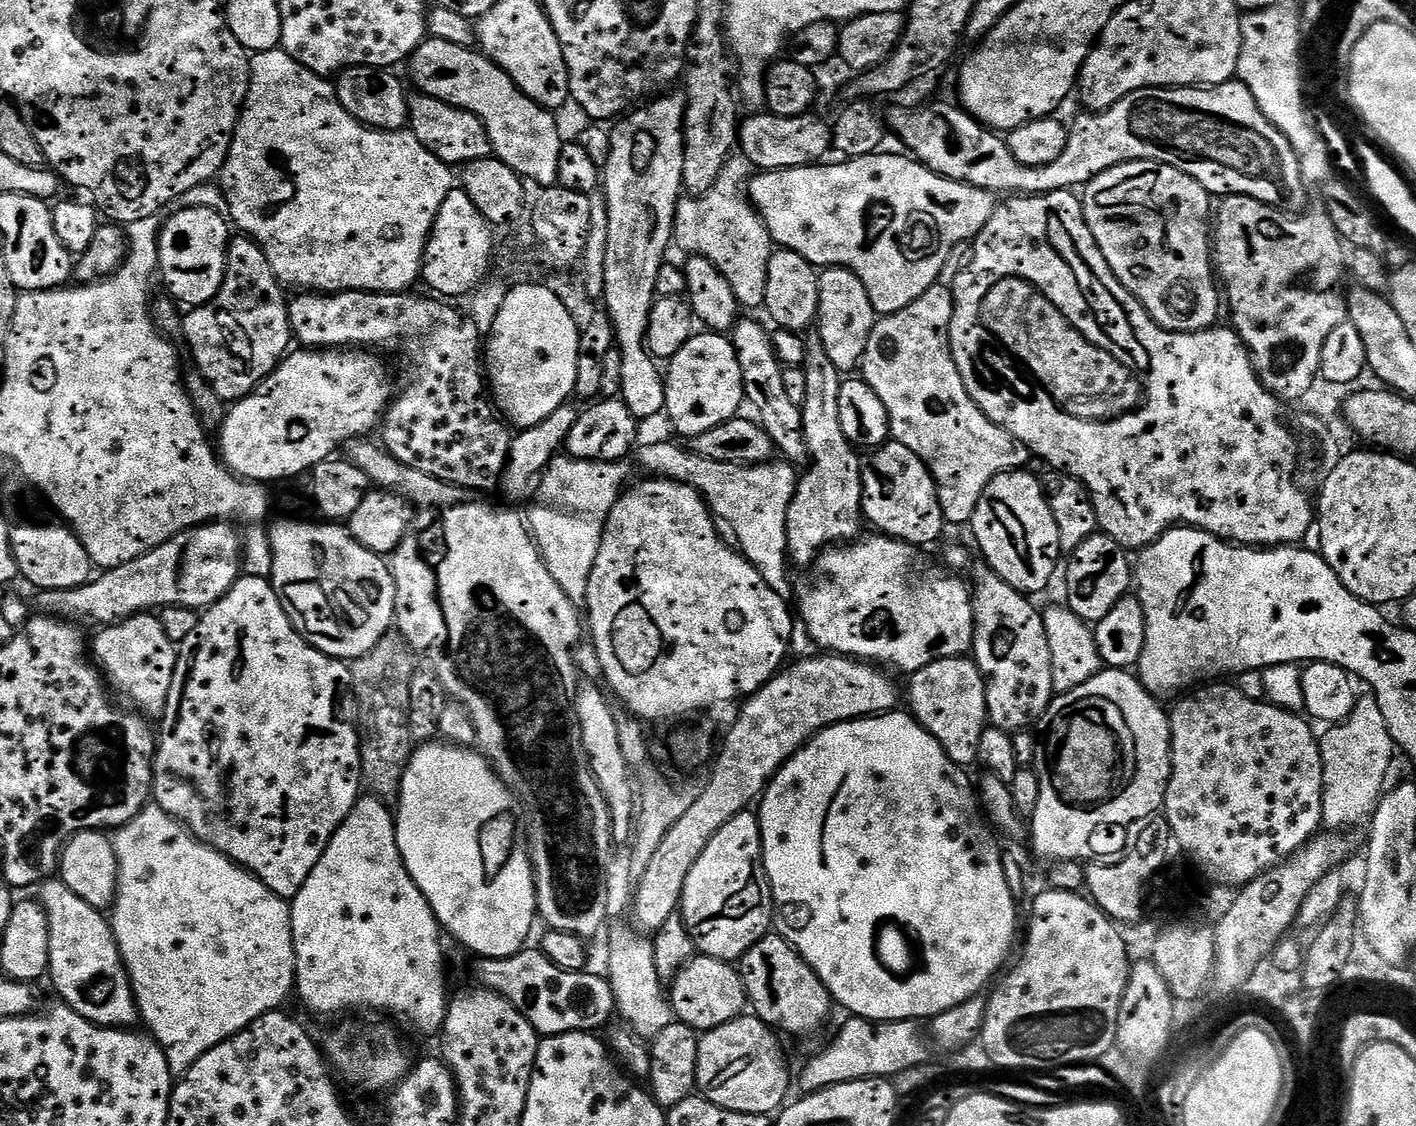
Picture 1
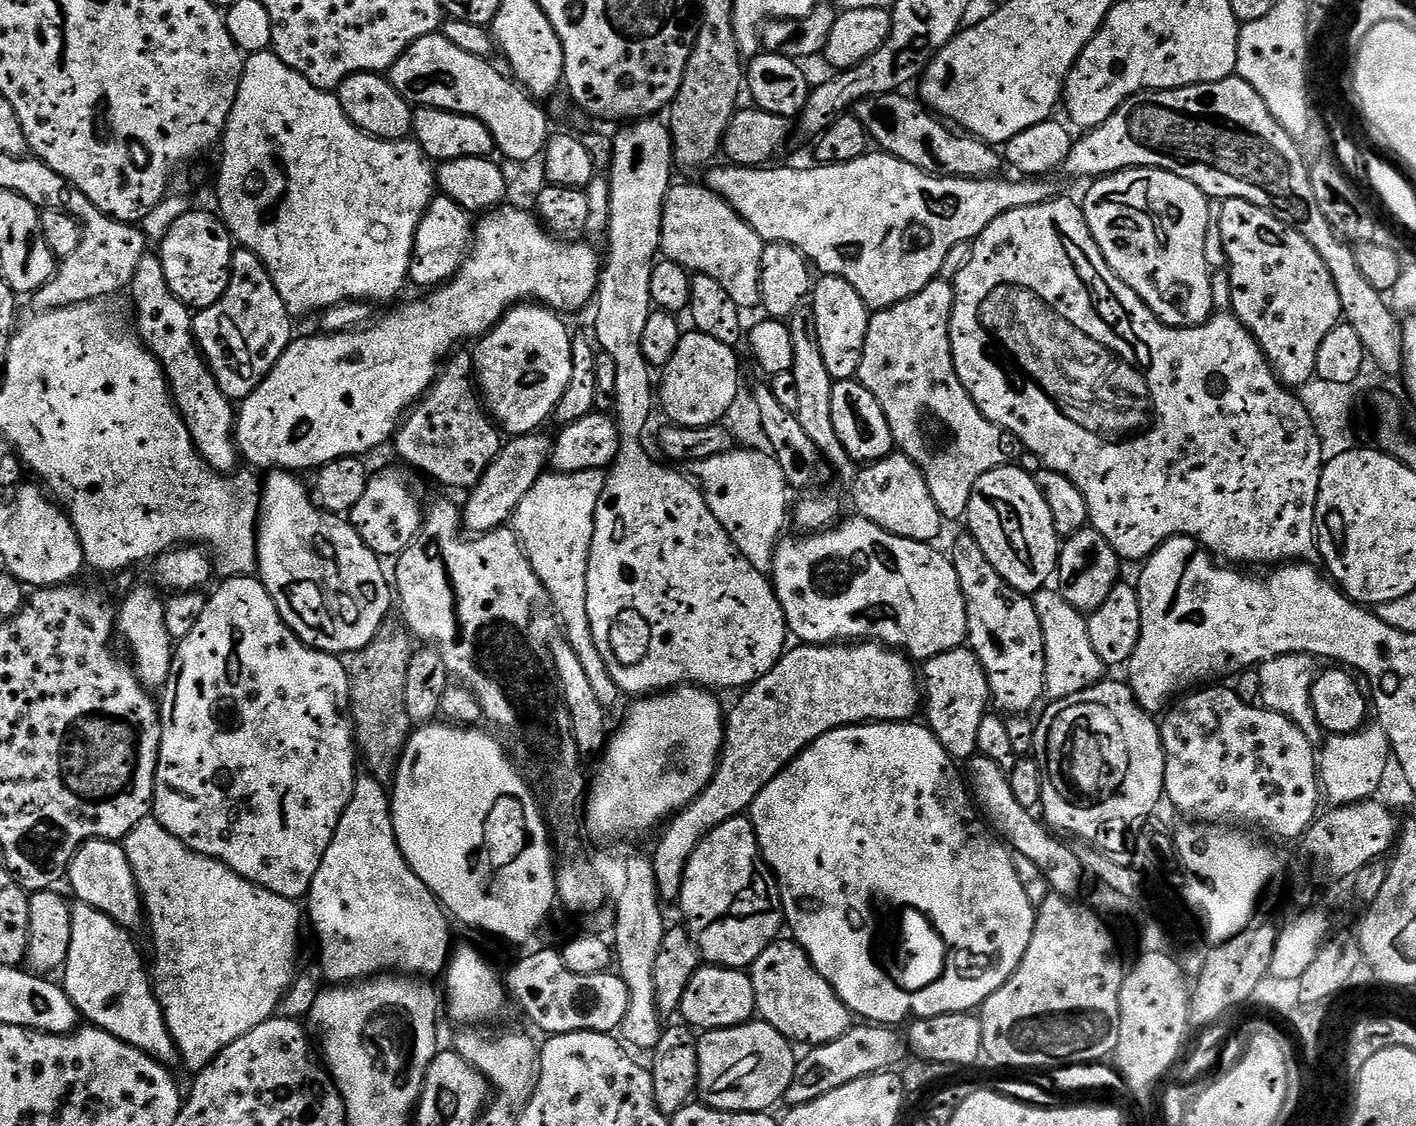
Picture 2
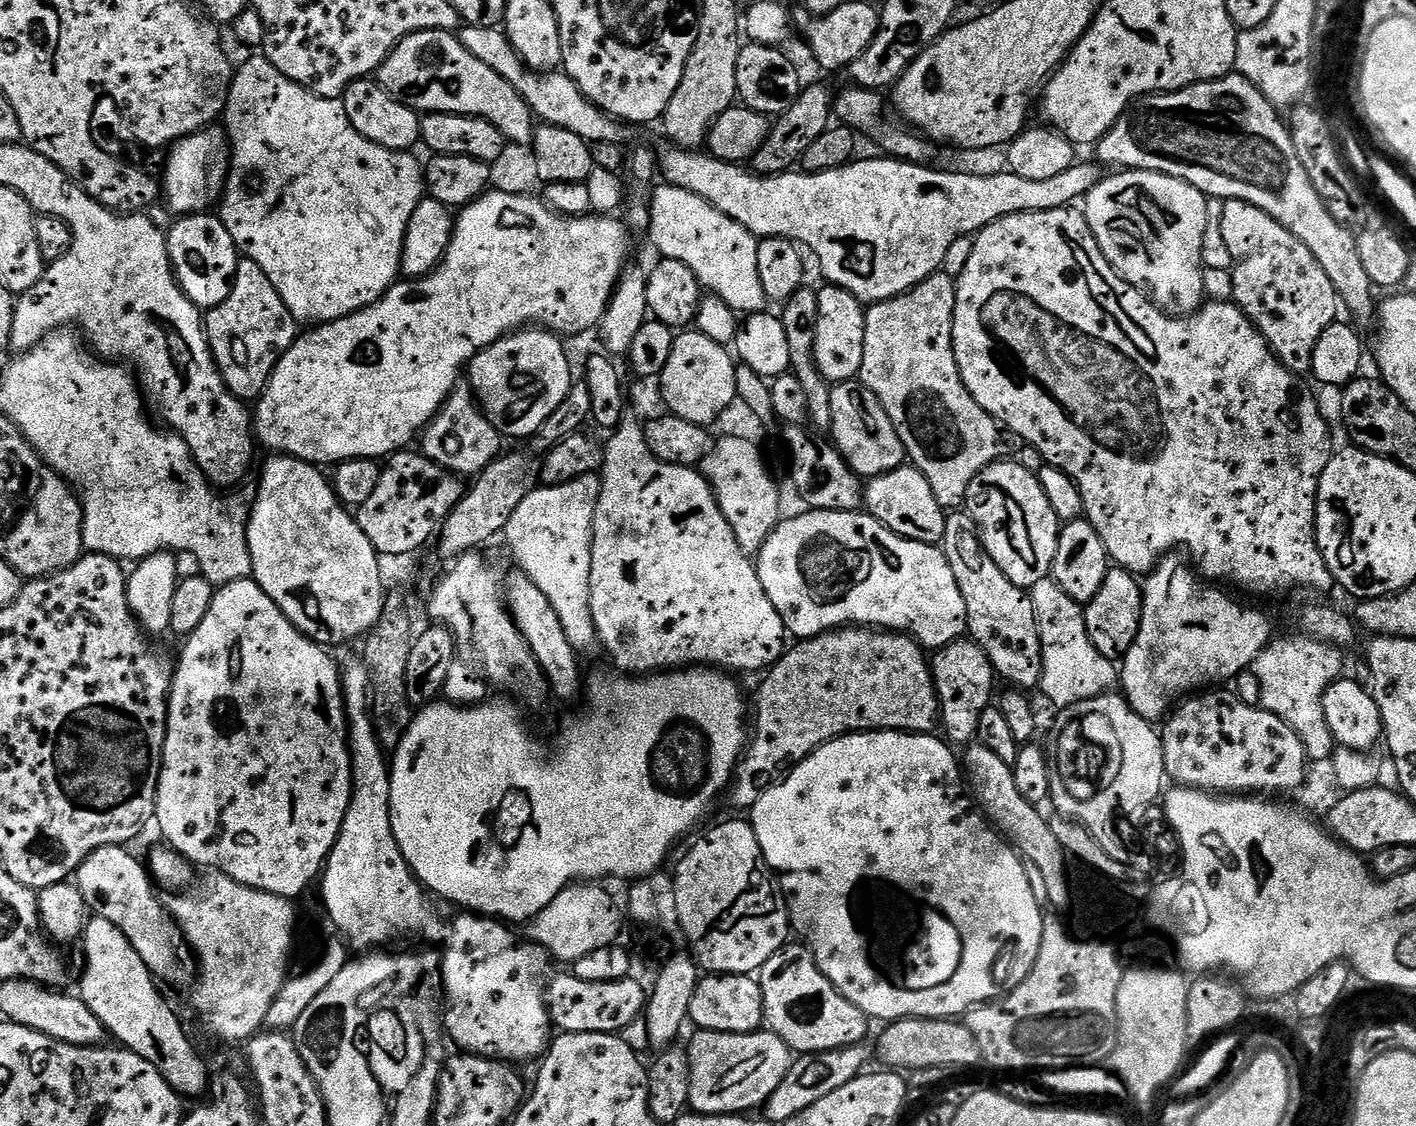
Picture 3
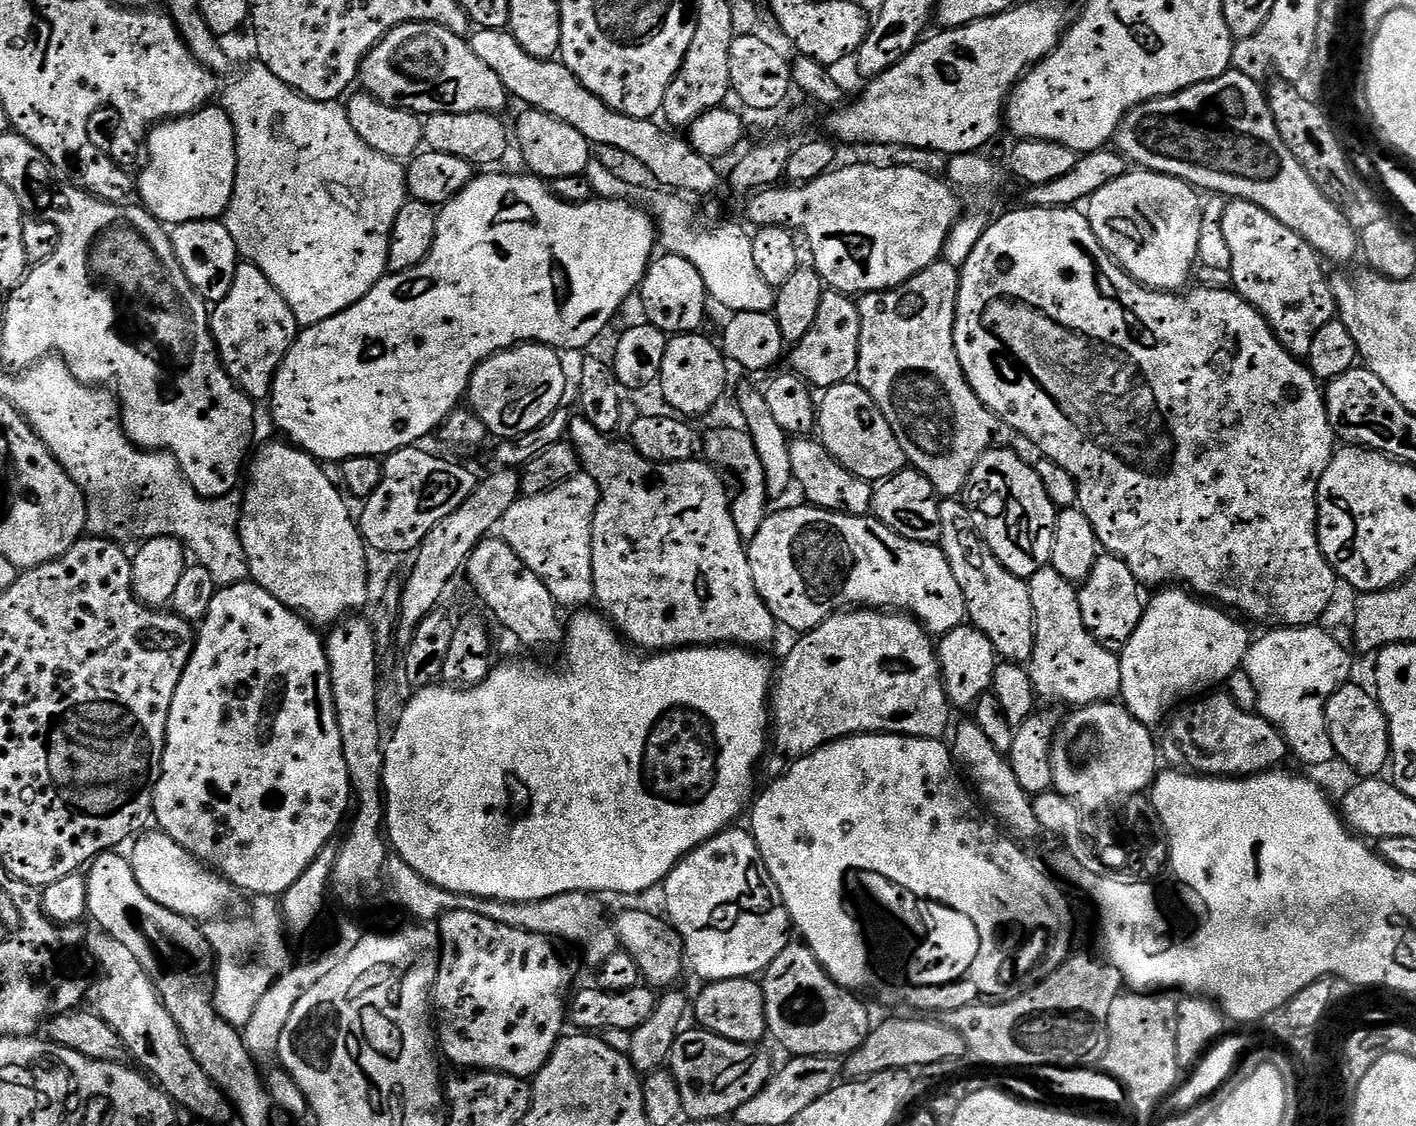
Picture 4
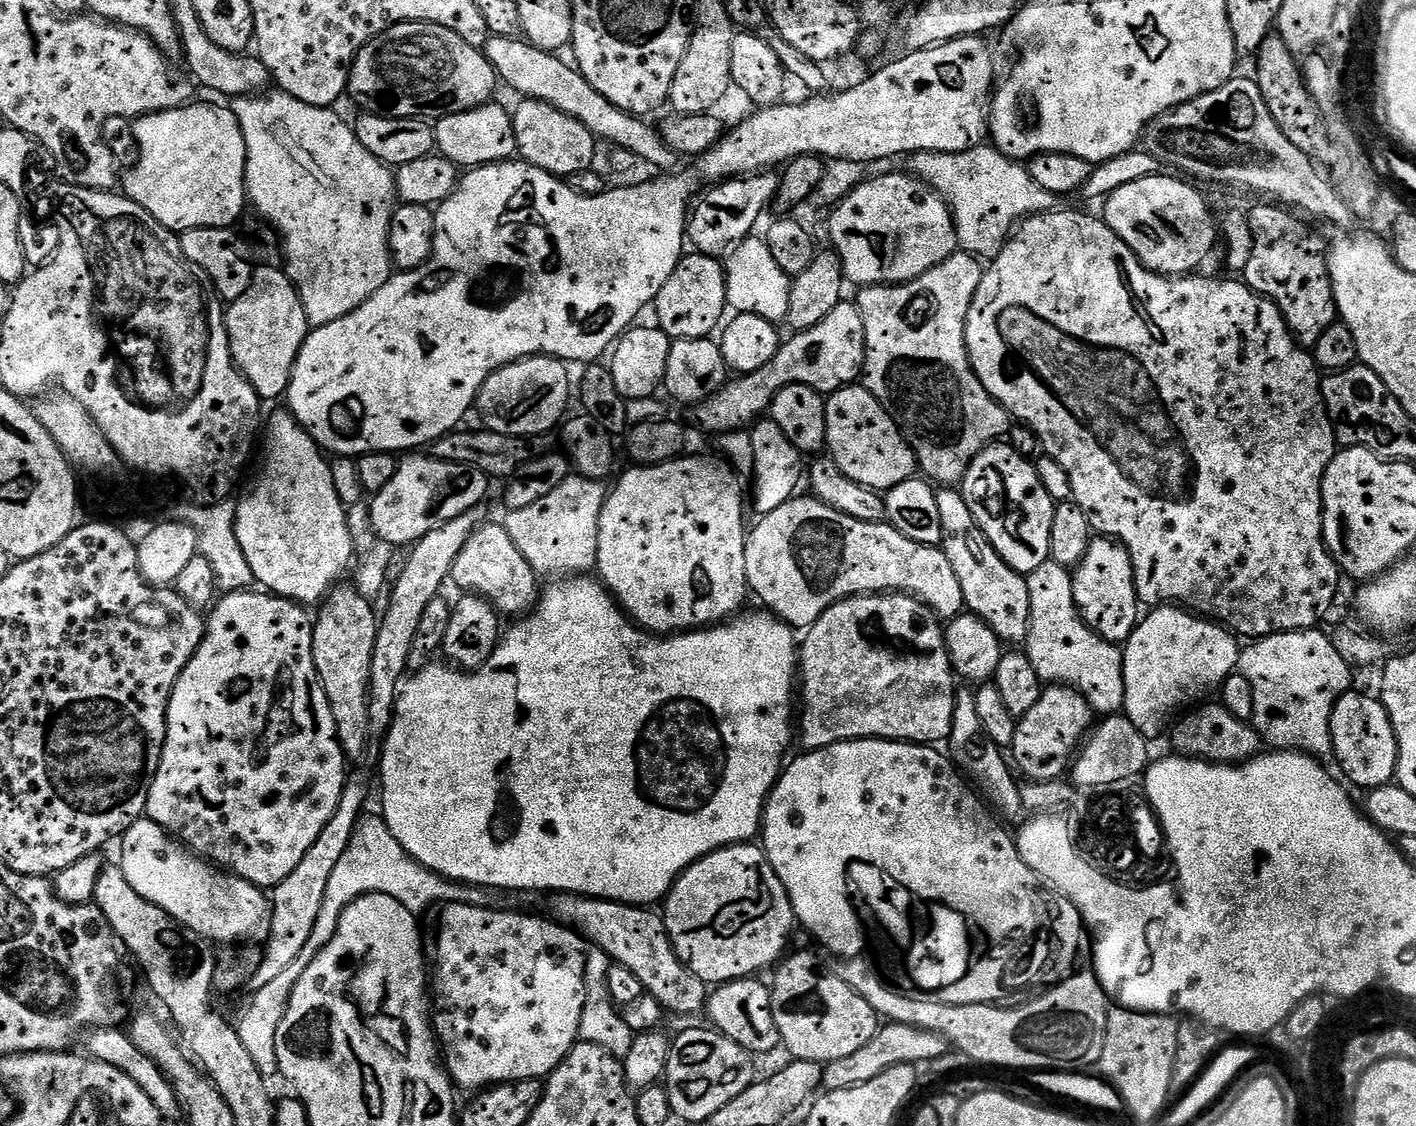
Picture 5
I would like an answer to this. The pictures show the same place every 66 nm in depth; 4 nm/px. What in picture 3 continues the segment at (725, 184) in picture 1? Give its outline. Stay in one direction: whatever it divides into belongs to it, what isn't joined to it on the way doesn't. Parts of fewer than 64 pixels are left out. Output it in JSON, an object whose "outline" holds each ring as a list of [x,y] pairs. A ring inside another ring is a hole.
{"outline":[[[666,183],[658,186],[650,199],[650,233],[659,255],[690,266],[701,289],[719,297],[735,313],[765,311],[770,301],[762,290],[762,278],[758,278],[757,237],[698,194],[679,191]]]}

